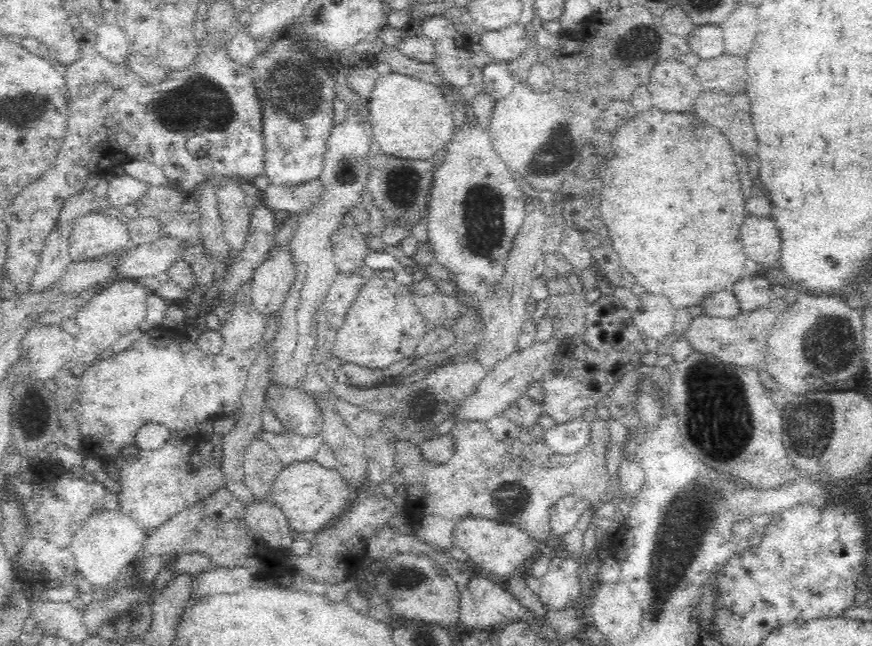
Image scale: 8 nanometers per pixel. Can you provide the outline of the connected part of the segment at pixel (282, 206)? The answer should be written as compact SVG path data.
M318 179L299 185L275 185L268 183L267 187L255 194L262 204L279 217L294 215L312 208L322 194L322 185Z

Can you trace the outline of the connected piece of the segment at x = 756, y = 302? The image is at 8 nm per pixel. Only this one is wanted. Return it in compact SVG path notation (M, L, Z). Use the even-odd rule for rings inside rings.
M750 276L750 278L744 278L734 284L735 295L739 298L744 313L752 312L768 304L775 297L776 289L770 282L766 286L766 282L768 282L768 278Z

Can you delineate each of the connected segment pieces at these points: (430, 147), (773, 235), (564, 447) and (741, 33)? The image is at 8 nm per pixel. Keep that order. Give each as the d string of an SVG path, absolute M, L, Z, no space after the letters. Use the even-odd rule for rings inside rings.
M394 71L388 76L380 76L376 86L374 82L366 86L367 93L372 94L372 104L369 108L374 127L374 140L375 144L382 148L382 152L412 160L434 158L430 154L438 150L440 154L436 154L436 158L441 156L453 139L457 125L456 118L452 120L452 112L446 98L442 96L442 92L448 90L440 88L418 78L396 74Z
M748 216L742 224L740 240L744 242L748 258L758 260L758 262L754 262L754 264L758 264L758 274L760 274L760 270L772 270L766 266L778 260L780 234L770 218ZM760 266L764 266L764 268L760 268Z
M585 415L557 425L552 431L537 431L536 435L561 451L580 452L592 442L592 418L591 415Z
M738 6L722 24L726 54L746 58L758 34L758 18L752 6Z

